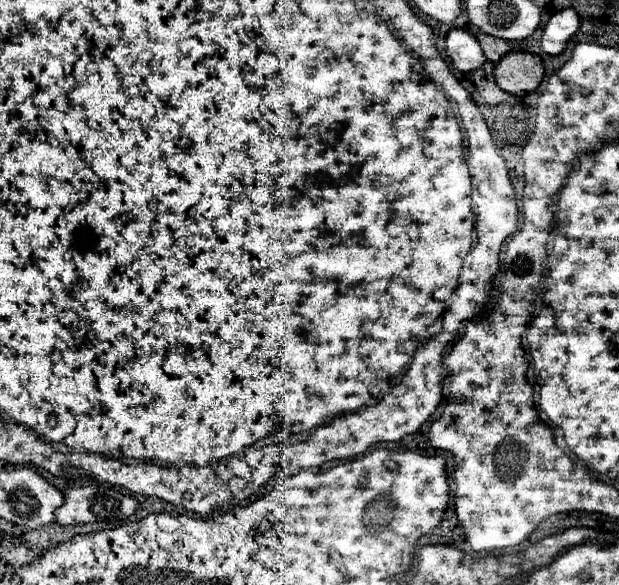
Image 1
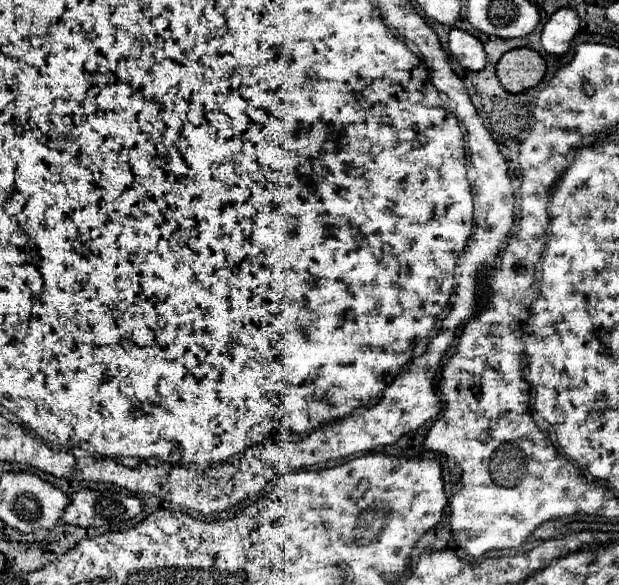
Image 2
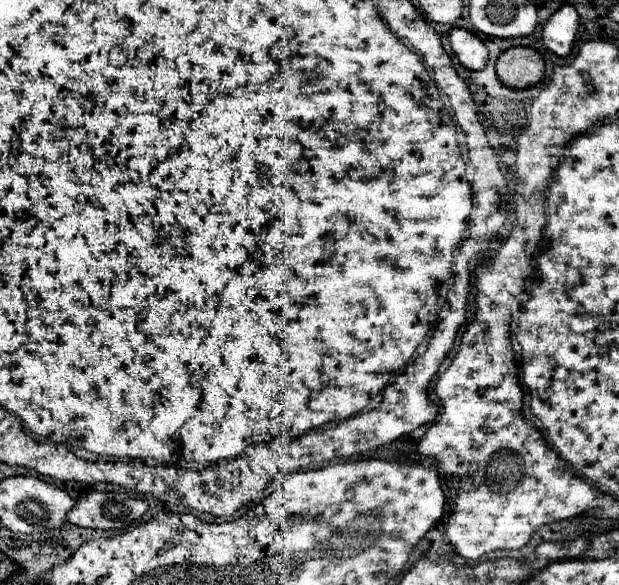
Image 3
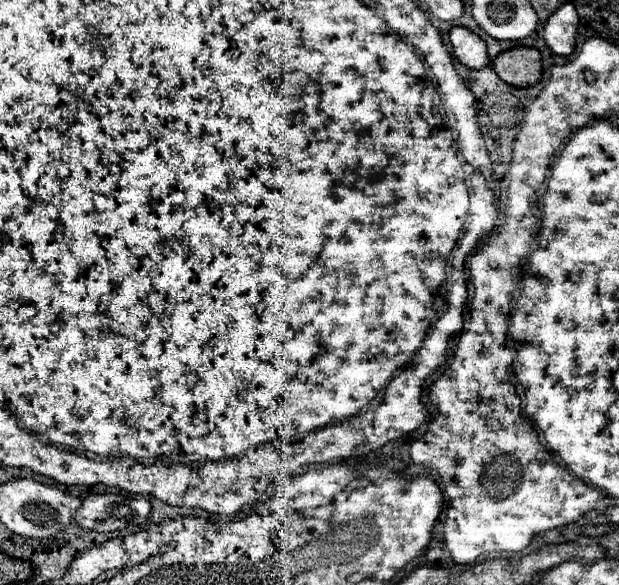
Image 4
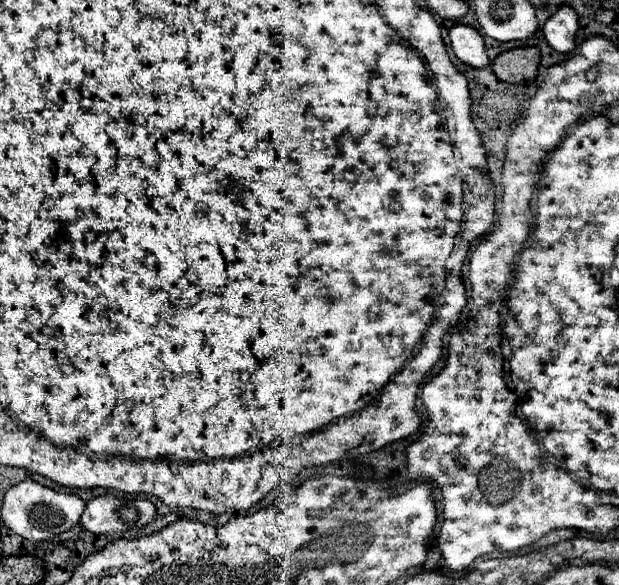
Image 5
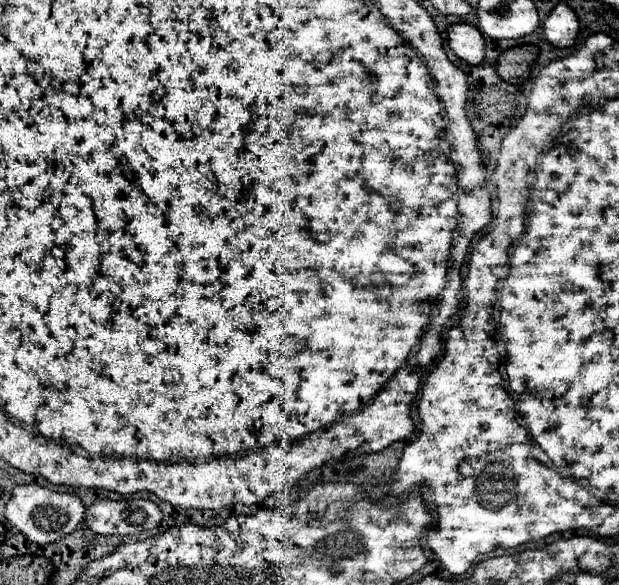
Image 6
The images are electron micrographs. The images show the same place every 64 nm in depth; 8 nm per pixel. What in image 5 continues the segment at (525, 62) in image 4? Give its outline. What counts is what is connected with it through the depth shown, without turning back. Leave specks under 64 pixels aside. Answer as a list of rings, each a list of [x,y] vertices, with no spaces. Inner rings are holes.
[[[514,48],[494,58],[494,74],[508,84],[532,84],[538,76],[540,50],[538,48]]]

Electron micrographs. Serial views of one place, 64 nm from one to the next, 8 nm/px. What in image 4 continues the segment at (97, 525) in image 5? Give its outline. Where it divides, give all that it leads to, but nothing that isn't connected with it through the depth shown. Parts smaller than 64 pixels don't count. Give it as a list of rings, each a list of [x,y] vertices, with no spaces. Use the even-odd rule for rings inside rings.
[[[90,494],[82,500],[74,520],[88,530],[114,532],[144,524],[150,514],[146,498],[126,498],[120,494]]]

